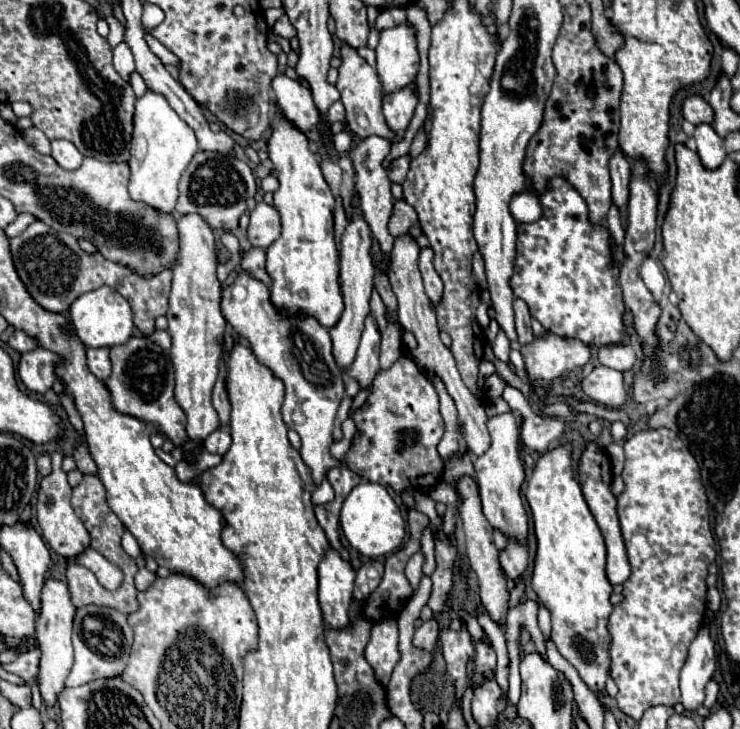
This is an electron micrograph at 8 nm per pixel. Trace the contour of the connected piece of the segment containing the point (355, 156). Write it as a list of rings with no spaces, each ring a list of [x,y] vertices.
[[[368,136],[368,138],[360,140],[350,152],[354,170],[356,170],[356,192],[360,196],[360,210],[372,230],[374,240],[378,242],[378,246],[384,254],[390,254],[392,244],[394,244],[394,238],[388,232],[388,218],[392,214],[392,192],[390,192],[392,182],[388,178],[388,172],[382,168],[382,160],[386,158],[388,152],[390,152],[390,142],[384,138],[378,138],[378,136]]]

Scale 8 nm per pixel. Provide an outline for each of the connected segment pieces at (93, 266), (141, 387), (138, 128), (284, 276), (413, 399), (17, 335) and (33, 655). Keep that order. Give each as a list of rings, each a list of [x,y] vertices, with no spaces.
[[[42,220],[32,222],[20,236],[10,240],[14,266],[26,284],[32,298],[50,312],[66,312],[70,304],[90,290],[100,288],[102,284],[110,286],[112,290],[120,292],[132,308],[134,314],[134,326],[146,336],[154,330],[154,320],[168,312],[168,296],[170,296],[170,282],[172,282],[172,270],[166,268],[150,278],[140,276],[132,268],[106,260],[100,252],[84,252],[78,244],[78,240],[72,234],[56,232]]]
[[[130,338],[128,344],[110,348],[112,376],[104,382],[110,390],[112,404],[118,412],[136,416],[144,422],[154,424],[164,436],[168,436],[176,446],[186,442],[186,416],[178,402],[174,400],[174,368],[172,362],[158,344],[148,338]]]
[[[148,90],[142,98],[136,100],[134,134],[130,142],[130,160],[128,160],[130,198],[148,204],[160,214],[174,214],[180,176],[188,168],[196,152],[198,152],[198,142],[192,128],[188,128],[188,124],[184,124],[184,120],[176,116],[176,112],[170,108],[164,96]]]
[[[280,110],[274,112],[272,134],[268,138],[268,156],[280,182],[274,192],[274,208],[282,220],[282,234],[266,250],[266,270],[272,278],[272,302],[288,316],[308,314],[322,326],[330,328],[338,322],[344,304],[338,276],[338,248],[334,244],[334,198],[326,184],[316,154],[308,146],[308,138]]]
[[[400,356],[388,370],[380,370],[376,374],[372,384],[372,394],[366,398],[364,406],[356,410],[354,422],[362,432],[362,436],[352,442],[352,448],[346,454],[346,466],[368,482],[390,484],[396,492],[410,490],[416,496],[416,508],[422,514],[426,514],[430,520],[440,518],[440,514],[436,514],[434,500],[422,494],[424,490],[432,488],[442,480],[442,460],[436,452],[436,444],[442,438],[444,424],[442,418],[438,420],[438,394],[430,378],[426,378],[426,374],[408,356]]]
[[[16,330],[16,332],[10,336],[8,344],[10,344],[14,350],[18,350],[20,354],[30,352],[30,350],[34,350],[34,348],[38,346],[38,344],[36,344],[36,340],[32,340],[30,336],[26,336],[22,330]]]
[[[38,649],[30,650],[27,653],[20,654],[14,662],[4,664],[4,670],[12,672],[12,674],[18,674],[20,678],[24,678],[28,682],[38,672],[40,656],[41,653]]]

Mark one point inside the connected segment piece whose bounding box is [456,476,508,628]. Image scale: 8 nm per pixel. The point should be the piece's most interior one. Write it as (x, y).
(482, 554)

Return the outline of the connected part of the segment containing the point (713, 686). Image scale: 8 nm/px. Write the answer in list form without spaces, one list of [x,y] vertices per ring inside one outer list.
[[[710,680],[708,686],[706,686],[706,700],[704,700],[704,706],[706,708],[714,708],[716,702],[718,702],[718,692],[720,692],[720,684],[716,680]]]

